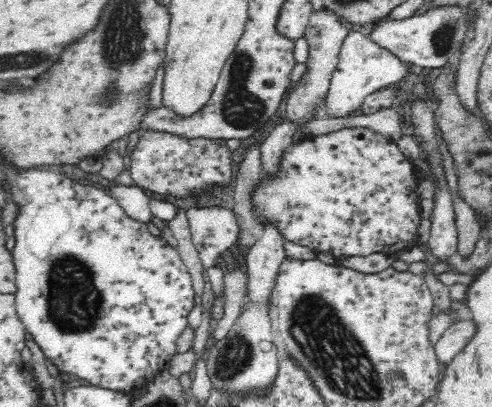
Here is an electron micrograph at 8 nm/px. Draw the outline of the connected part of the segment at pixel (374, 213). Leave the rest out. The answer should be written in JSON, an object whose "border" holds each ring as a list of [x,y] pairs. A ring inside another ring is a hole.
{"border":[[[345,128],[345,130],[337,130],[337,132],[331,132],[331,134],[323,134],[323,136],[311,136],[311,138],[307,138],[301,142],[297,146],[292,145],[288,150],[287,154],[283,156],[281,170],[279,170],[279,174],[275,176],[275,178],[271,178],[271,181],[268,181],[266,184],[263,184],[263,180],[261,180],[261,184],[257,186],[257,190],[255,190],[255,194],[253,194],[253,201],[255,201],[255,212],[257,212],[257,216],[259,216],[259,220],[265,222],[267,219],[268,222],[273,222],[277,229],[285,236],[287,241],[291,241],[295,244],[307,246],[309,249],[317,249],[321,252],[328,252],[333,254],[333,257],[337,259],[348,258],[352,256],[368,256],[372,253],[383,253],[386,256],[394,256],[399,253],[403,253],[405,250],[409,249],[417,242],[417,230],[419,224],[421,222],[420,214],[418,211],[418,202],[420,200],[419,194],[416,193],[416,188],[418,187],[419,179],[417,175],[417,170],[412,161],[409,161],[407,158],[401,154],[401,151],[397,148],[395,142],[388,138],[383,138],[381,134],[377,134],[374,130],[370,128]]]}

